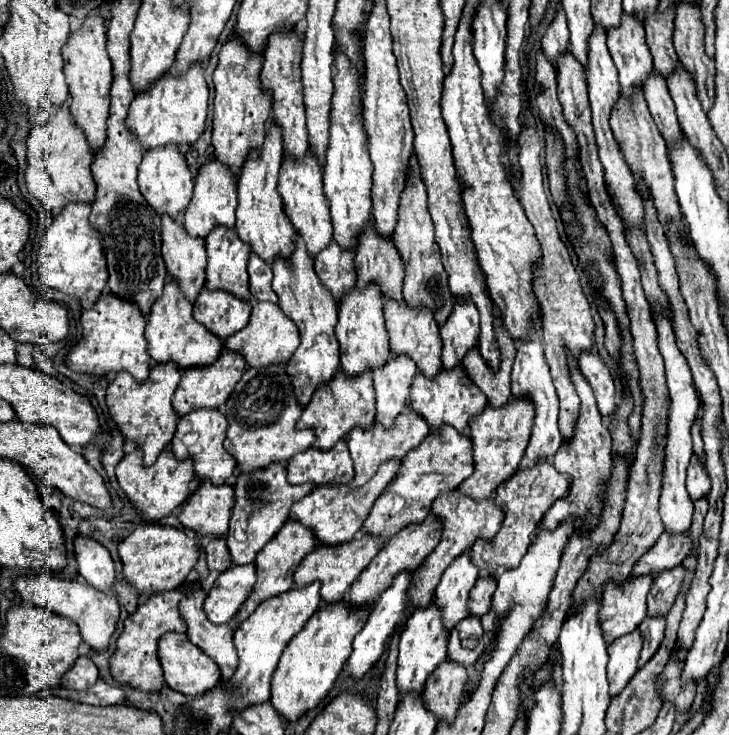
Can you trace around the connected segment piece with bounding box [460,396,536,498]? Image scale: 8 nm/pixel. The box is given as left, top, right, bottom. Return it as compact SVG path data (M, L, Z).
M528 396L510 398L510 404L500 408L492 408L492 404L484 406L484 412L476 414L470 424L470 438L474 442L474 474L460 484L460 492L472 498L490 496L500 482L512 476L522 462L524 448L528 446L528 436L532 432L532 416L536 410L532 408L532 400Z

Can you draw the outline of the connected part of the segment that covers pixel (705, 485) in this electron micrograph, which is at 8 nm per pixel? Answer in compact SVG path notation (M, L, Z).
M692 456L690 466L688 466L688 478L686 478L686 490L690 498L698 500L710 490L710 486L712 486L712 480L710 480L710 474L706 472L706 464L700 464L700 460Z

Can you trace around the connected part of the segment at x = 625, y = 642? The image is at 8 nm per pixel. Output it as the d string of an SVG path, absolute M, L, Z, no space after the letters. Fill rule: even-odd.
M630 632L628 636L616 638L608 646L608 682L610 682L610 698L618 696L624 690L624 684L632 680L638 668L638 656L642 648L640 632Z

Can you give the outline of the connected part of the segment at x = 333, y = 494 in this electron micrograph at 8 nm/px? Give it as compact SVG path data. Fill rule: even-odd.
M386 460L376 470L376 476L372 476L372 480L368 480L368 484L364 484L360 488L352 488L350 484L328 484L328 488L314 488L310 494L306 494L302 500L298 500L292 506L290 518L294 518L294 520L302 522L304 526L312 528L316 538L322 544L332 544L334 546L334 544L348 542L364 526L364 520L368 518L374 500L394 480L396 472L400 470L400 464L402 464L402 460Z

